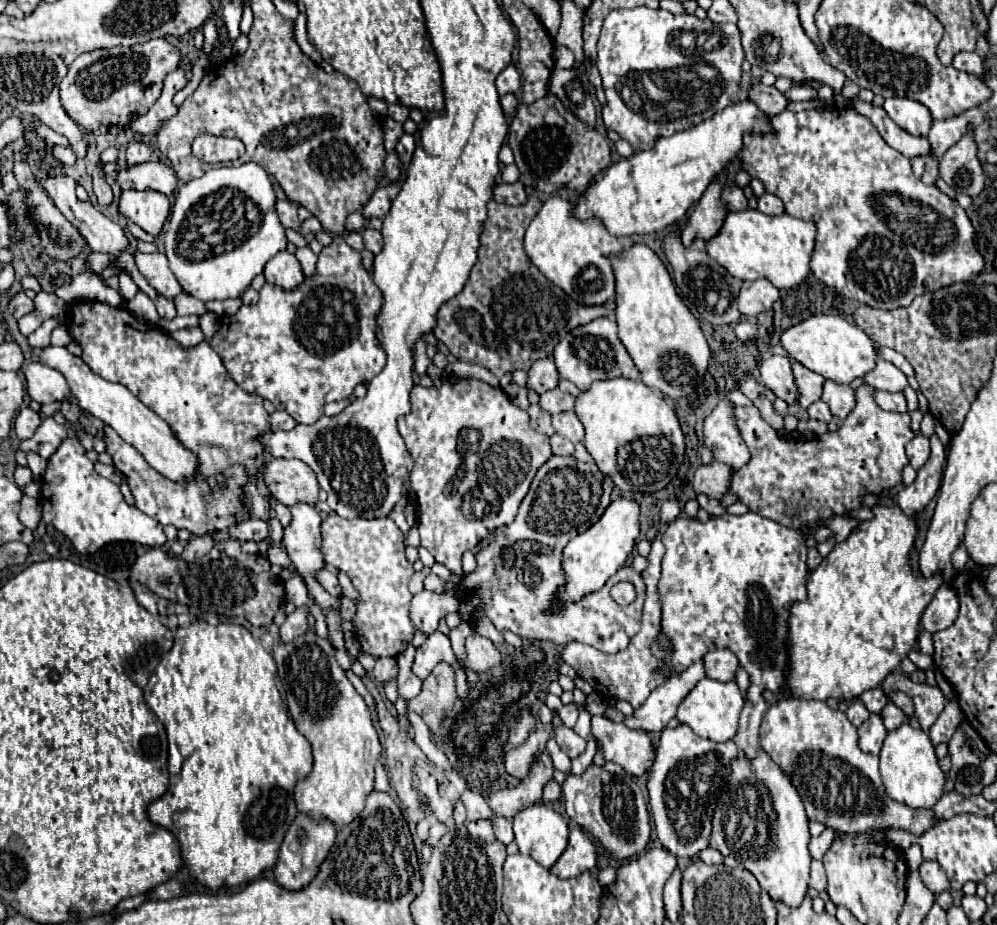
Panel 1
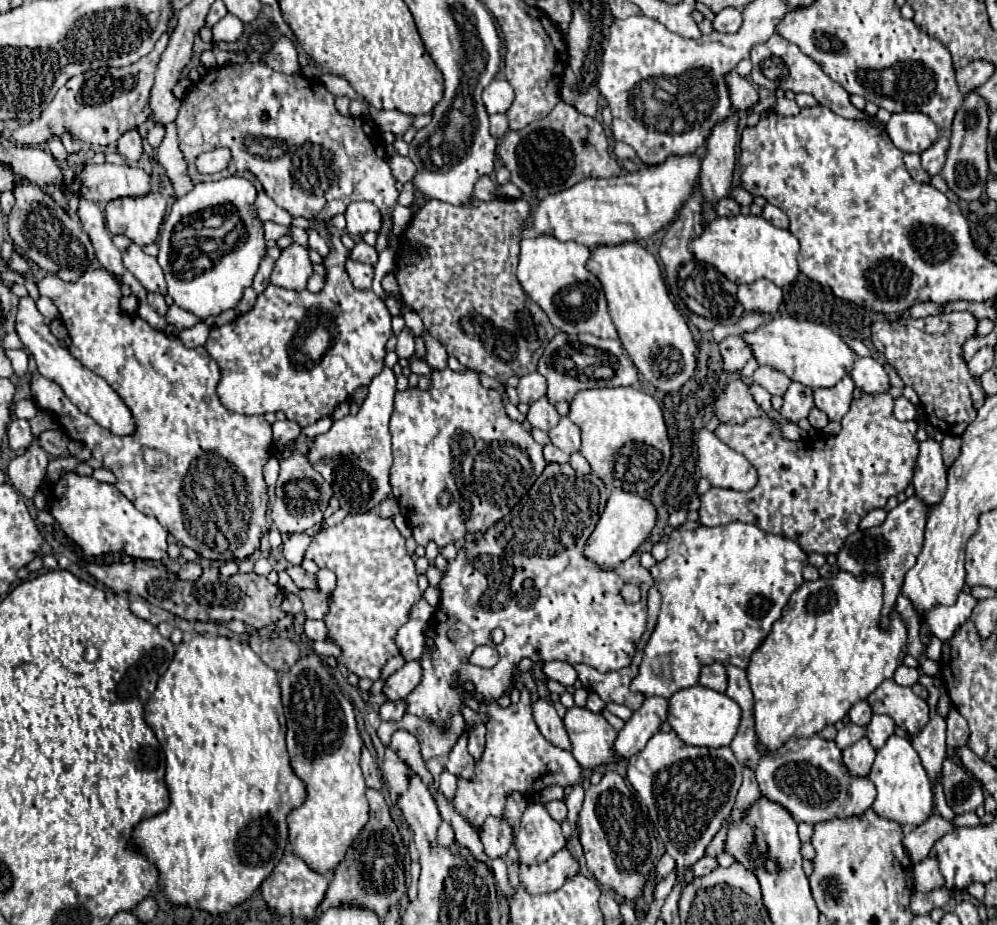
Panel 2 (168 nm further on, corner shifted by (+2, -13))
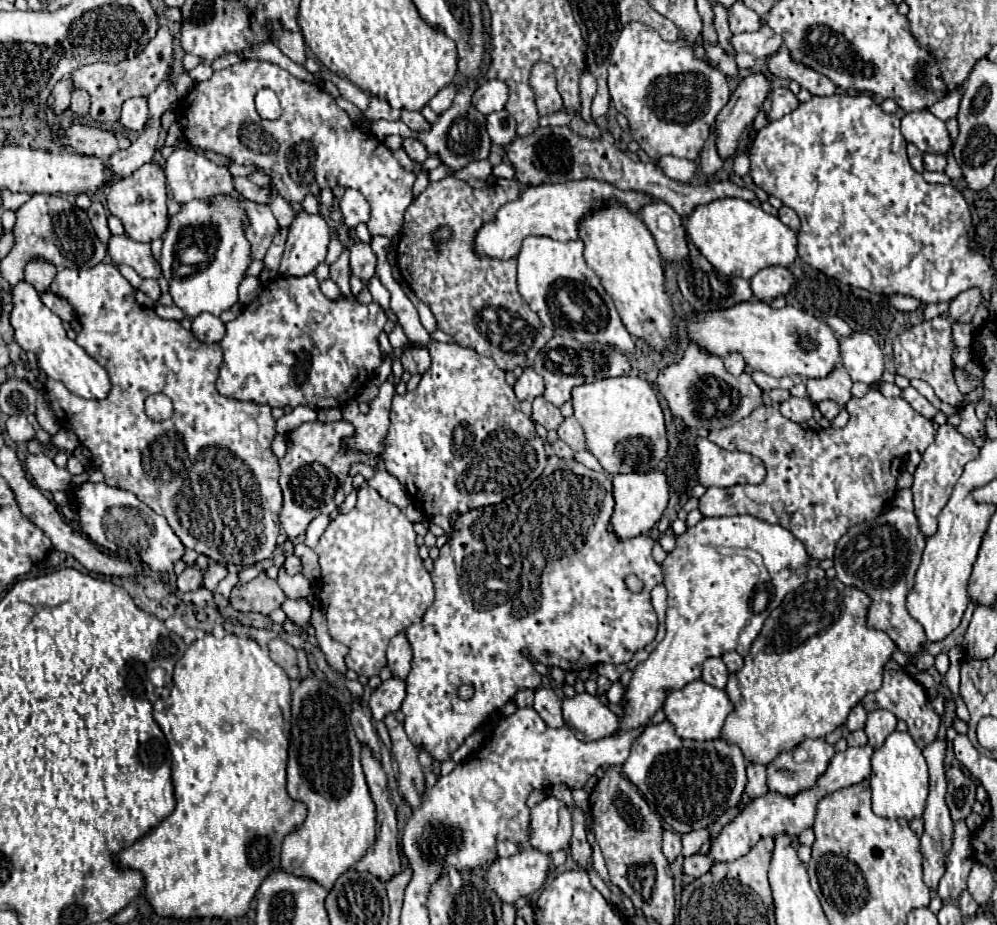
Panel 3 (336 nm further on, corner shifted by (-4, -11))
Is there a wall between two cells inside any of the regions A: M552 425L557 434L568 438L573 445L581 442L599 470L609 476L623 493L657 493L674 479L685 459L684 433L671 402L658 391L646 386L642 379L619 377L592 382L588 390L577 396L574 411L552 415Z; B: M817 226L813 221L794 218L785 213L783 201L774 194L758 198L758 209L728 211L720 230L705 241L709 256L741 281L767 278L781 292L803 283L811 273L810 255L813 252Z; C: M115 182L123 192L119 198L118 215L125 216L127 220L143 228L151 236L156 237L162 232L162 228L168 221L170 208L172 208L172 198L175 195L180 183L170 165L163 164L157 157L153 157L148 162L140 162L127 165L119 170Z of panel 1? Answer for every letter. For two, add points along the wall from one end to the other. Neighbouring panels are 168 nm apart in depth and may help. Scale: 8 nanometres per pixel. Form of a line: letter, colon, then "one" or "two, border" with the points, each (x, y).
A: two, border (574, 410), (582, 423), (582, 442)
B: two, border (758, 209), (769, 215), (784, 213)
C: two, border (123, 190), (125, 188), (139, 190), (155, 189), (171, 198)

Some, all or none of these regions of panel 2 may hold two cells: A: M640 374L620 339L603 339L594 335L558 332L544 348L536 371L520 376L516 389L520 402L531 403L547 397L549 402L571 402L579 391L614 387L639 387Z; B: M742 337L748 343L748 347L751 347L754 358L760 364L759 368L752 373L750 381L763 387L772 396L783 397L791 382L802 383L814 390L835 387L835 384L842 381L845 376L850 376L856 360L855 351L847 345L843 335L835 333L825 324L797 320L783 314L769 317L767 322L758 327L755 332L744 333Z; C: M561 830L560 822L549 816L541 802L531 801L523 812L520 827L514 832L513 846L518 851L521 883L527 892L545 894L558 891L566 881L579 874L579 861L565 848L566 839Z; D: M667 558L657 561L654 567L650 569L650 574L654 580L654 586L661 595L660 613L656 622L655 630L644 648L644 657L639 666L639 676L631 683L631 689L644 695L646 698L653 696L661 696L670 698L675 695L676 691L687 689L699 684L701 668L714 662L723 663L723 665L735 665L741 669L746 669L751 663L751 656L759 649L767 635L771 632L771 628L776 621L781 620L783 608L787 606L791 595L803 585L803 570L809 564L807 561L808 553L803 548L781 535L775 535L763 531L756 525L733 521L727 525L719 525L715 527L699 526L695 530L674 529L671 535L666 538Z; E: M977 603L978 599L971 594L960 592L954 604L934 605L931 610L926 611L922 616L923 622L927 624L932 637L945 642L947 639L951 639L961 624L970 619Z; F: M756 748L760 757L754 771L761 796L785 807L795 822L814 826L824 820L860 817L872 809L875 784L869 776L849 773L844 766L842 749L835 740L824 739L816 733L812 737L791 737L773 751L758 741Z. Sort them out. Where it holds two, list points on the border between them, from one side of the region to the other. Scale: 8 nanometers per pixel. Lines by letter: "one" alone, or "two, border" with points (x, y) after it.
A: two, border (536, 371), (546, 380), (546, 396)
B: two, border (760, 365), (772, 366), (780, 370), (791, 381)
C: two, border (564, 848), (558, 850), (543, 862), (535, 863), (531, 866), (520, 864)
D: one
E: one
F: one

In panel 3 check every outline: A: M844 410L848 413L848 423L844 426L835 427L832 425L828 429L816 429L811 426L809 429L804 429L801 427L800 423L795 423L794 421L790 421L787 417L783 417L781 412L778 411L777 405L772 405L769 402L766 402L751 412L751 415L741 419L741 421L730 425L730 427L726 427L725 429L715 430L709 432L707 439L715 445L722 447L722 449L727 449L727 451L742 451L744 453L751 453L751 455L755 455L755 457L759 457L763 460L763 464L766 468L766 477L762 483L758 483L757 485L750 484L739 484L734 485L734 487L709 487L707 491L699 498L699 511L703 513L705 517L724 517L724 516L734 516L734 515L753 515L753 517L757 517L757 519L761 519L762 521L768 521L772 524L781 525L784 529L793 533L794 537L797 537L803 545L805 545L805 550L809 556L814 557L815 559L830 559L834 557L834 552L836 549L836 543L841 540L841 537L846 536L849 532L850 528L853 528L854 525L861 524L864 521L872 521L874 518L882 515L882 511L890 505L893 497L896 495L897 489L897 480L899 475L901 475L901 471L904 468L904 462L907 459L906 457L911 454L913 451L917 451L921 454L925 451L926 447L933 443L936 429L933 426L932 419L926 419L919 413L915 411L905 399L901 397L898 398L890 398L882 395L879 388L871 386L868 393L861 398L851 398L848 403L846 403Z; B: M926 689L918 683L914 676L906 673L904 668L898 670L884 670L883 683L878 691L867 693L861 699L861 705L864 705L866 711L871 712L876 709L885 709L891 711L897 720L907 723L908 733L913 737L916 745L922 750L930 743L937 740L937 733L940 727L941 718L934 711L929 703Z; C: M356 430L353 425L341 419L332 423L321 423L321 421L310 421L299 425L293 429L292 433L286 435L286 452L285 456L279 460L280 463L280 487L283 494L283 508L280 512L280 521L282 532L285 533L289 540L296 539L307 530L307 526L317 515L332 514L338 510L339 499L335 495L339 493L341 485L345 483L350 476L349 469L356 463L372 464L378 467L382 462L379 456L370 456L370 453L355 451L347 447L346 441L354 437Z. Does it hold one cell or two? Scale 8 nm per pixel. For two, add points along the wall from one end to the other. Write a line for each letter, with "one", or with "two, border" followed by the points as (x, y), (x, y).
A: one
B: one
C: one

